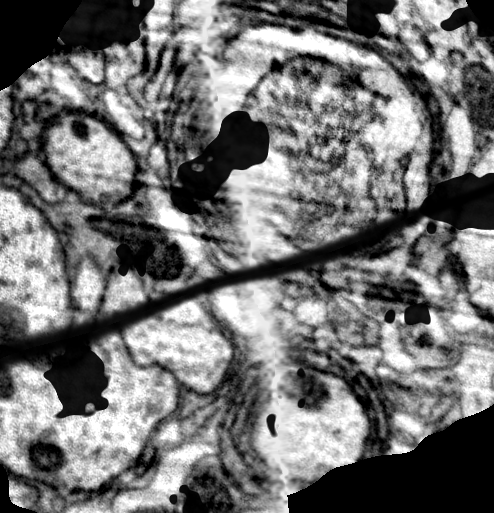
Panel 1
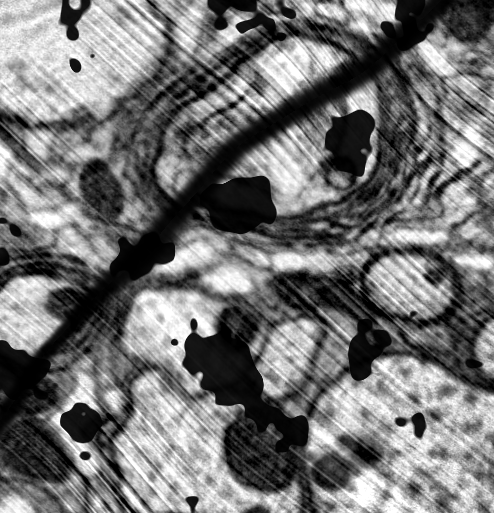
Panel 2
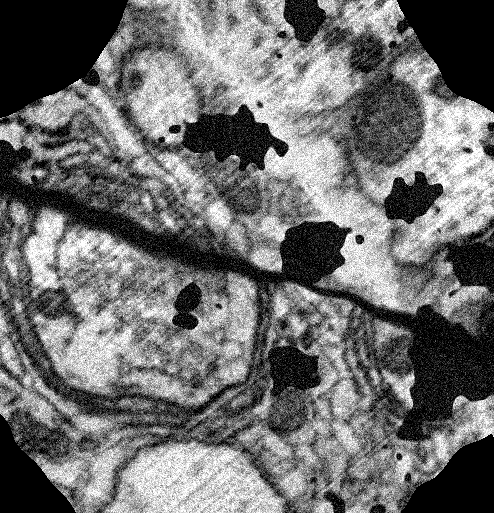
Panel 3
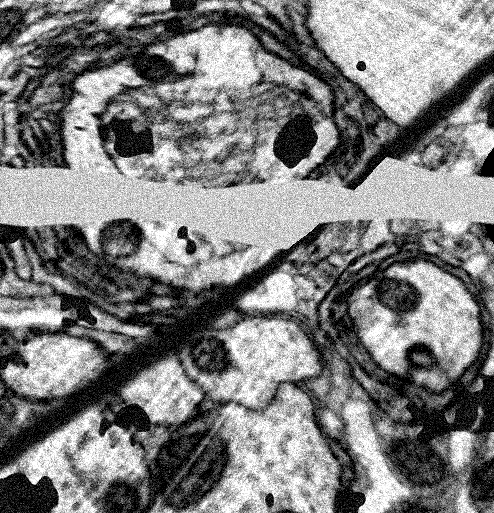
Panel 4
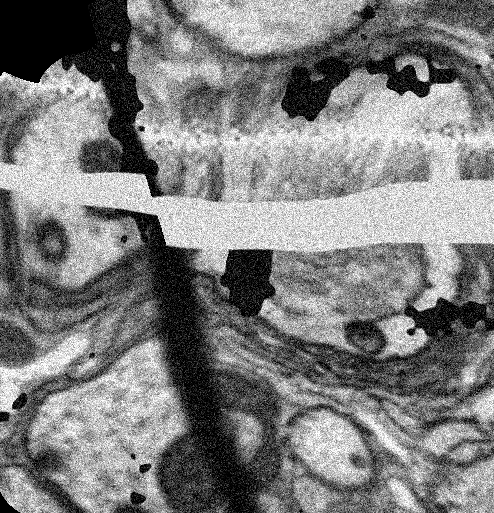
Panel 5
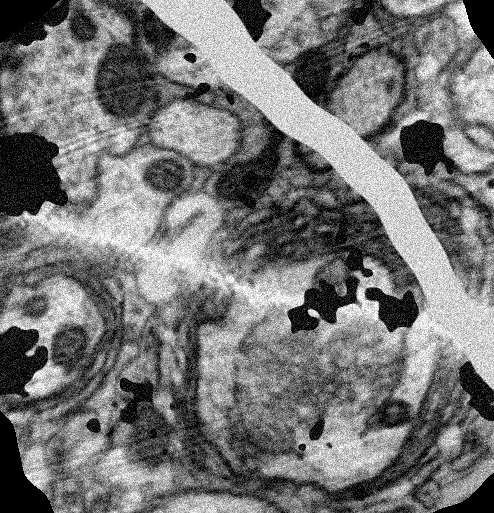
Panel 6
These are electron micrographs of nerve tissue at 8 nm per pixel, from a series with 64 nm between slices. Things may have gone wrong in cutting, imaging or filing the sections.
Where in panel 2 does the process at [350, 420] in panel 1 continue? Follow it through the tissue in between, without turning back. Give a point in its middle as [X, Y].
[32, 312]

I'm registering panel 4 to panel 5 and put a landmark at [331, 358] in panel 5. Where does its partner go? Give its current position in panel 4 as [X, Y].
[141, 289]

